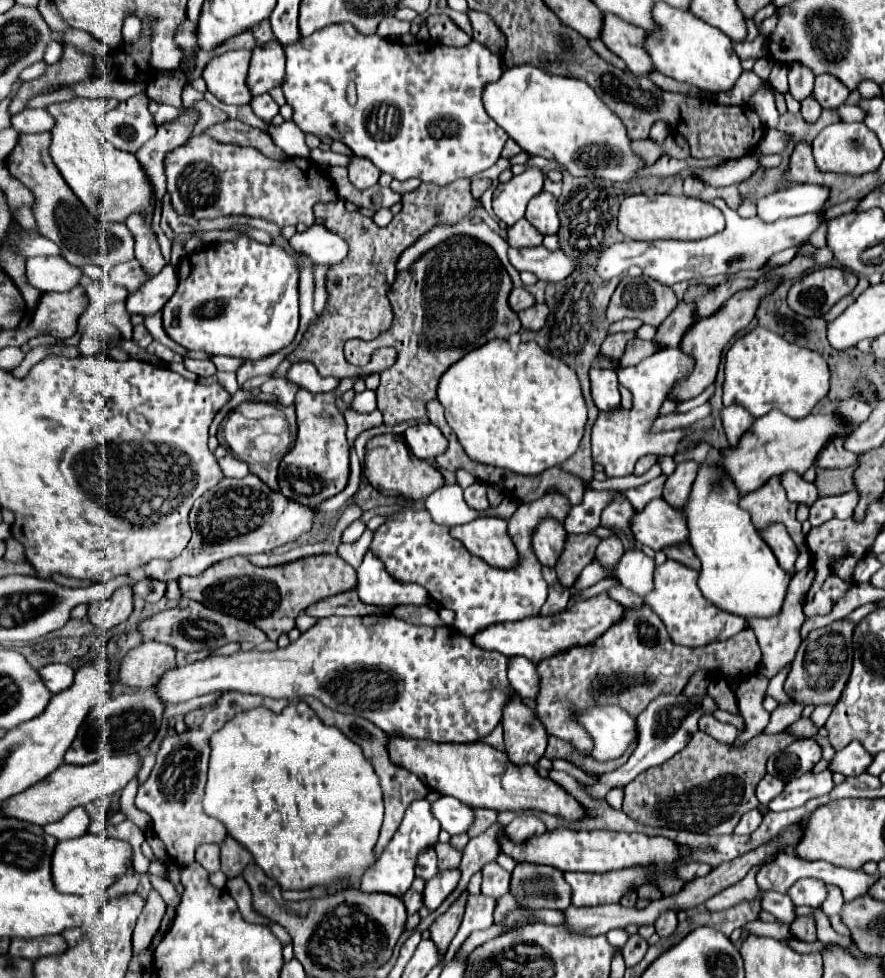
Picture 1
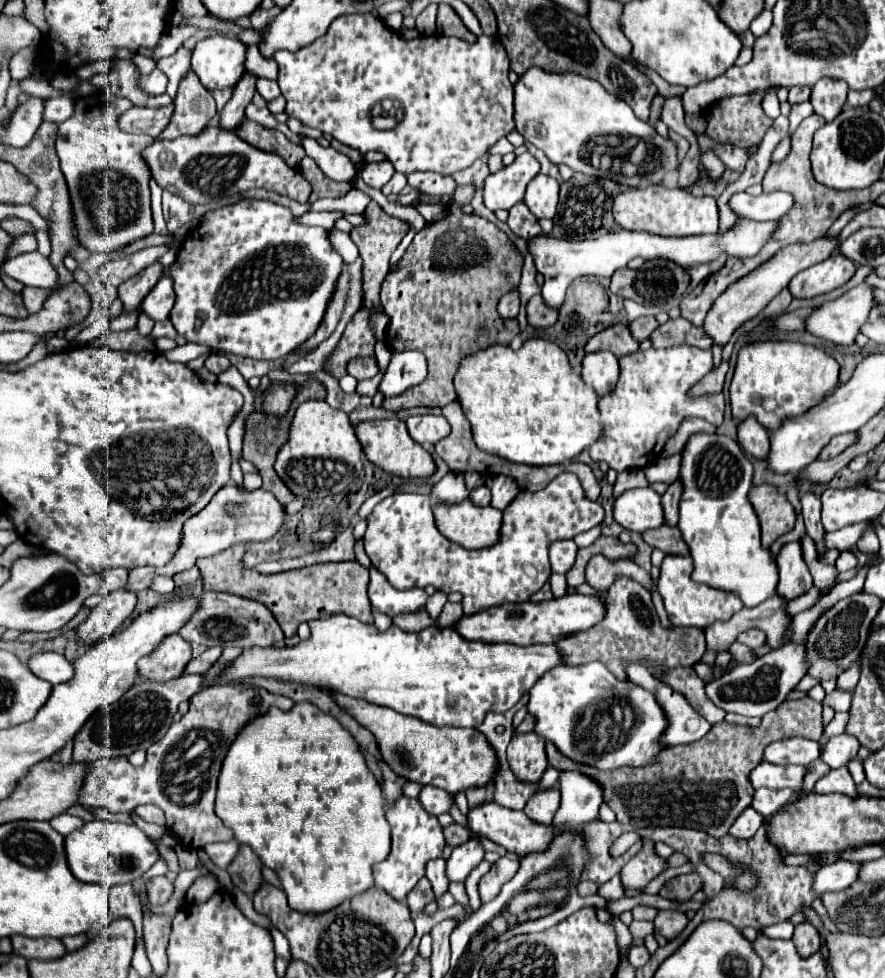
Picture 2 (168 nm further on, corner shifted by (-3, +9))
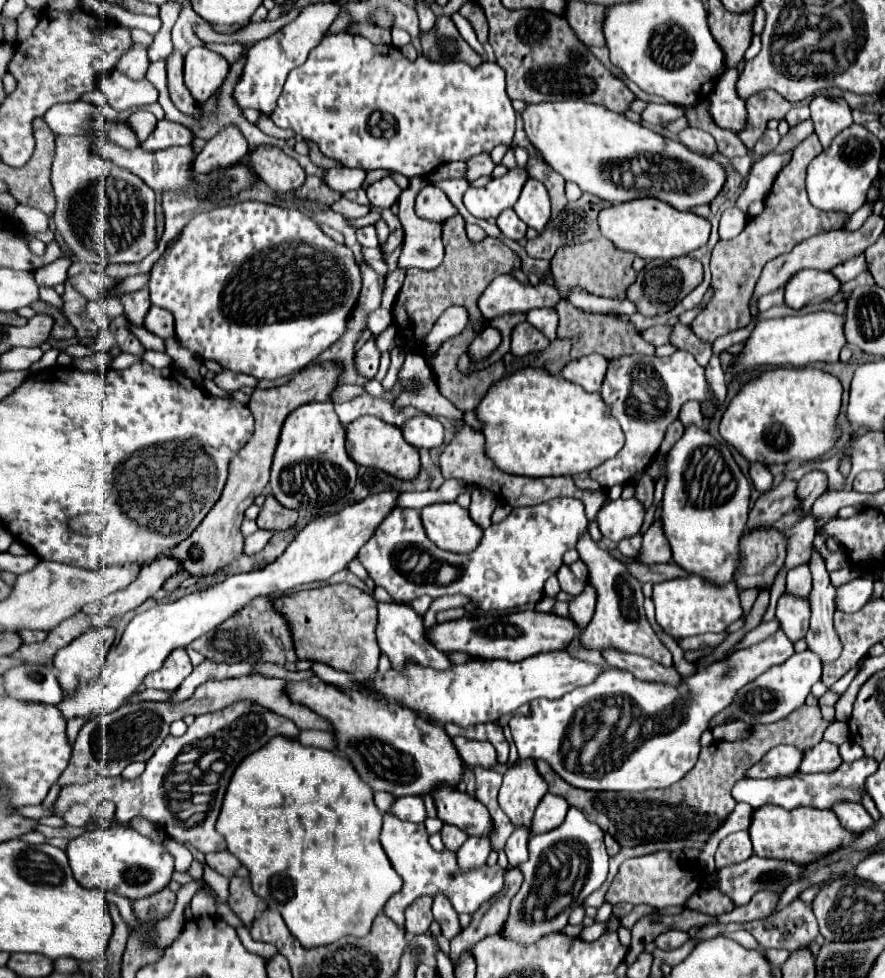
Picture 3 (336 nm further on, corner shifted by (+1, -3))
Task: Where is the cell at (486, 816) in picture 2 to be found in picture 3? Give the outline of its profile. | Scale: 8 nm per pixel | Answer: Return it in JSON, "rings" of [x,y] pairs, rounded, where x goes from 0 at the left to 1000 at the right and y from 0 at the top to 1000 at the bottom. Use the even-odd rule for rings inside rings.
{"rings":[[[496,806],[496,810],[489,810],[489,816],[494,822],[494,832],[503,843],[519,845],[530,855],[555,855],[557,838],[550,834],[550,826],[546,826],[539,816],[512,806]]]}

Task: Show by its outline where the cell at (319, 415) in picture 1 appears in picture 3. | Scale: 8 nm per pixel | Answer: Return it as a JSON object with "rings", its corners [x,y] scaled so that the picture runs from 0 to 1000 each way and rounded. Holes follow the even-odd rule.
{"rings":[[[351,411],[331,419],[318,440],[311,460],[304,501],[322,517],[331,521],[354,521],[379,515],[399,503],[403,491],[403,474],[390,460],[390,438],[383,431],[374,411]]]}

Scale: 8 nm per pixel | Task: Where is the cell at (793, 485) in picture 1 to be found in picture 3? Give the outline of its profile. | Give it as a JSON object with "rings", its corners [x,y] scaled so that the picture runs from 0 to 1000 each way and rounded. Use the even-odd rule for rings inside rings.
{"rings":[[[919,560],[914,581],[919,587],[919,601],[914,607],[916,616],[916,638],[912,644],[912,661],[925,669],[928,675],[939,677],[948,671],[948,652],[941,642],[941,626],[944,626],[944,607],[946,601],[937,593],[937,585],[932,581],[930,569]]]}

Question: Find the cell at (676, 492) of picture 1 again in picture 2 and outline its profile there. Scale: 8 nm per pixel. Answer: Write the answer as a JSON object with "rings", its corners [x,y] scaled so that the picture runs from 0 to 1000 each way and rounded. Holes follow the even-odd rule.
{"rings":[[[760,493],[754,503],[749,505],[747,509],[747,515],[749,515],[749,530],[751,530],[751,538],[765,538],[765,530],[767,530],[767,509],[769,509],[769,503],[772,503],[772,497],[765,493]]]}

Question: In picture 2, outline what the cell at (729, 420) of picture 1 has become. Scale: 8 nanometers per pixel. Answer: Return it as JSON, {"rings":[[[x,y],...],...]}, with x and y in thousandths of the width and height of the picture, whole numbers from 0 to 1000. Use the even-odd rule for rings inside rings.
{"rings":[[[846,425],[840,434],[835,434],[835,442],[833,442],[837,458],[844,464],[853,466],[855,470],[864,470],[867,462],[871,460],[869,458],[869,444],[862,440],[864,438],[860,438],[860,434]]]}

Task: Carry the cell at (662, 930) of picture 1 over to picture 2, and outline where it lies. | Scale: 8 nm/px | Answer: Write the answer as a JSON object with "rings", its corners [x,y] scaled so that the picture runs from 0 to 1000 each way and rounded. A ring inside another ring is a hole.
{"rings":[[[747,930],[740,937],[740,955],[751,957],[754,961],[765,959],[774,947],[776,947],[776,937],[772,933],[758,933],[758,930]]]}

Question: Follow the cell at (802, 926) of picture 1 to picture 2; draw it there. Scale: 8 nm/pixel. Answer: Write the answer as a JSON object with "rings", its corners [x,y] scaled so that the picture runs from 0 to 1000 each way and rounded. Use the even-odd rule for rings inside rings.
{"rings":[[[907,943],[907,945],[901,945],[898,947],[898,955],[896,955],[896,965],[898,965],[898,971],[912,980],[912,978],[919,978],[923,971],[925,971],[925,965],[928,965],[928,959],[925,959],[925,953],[919,945],[914,943]]]}

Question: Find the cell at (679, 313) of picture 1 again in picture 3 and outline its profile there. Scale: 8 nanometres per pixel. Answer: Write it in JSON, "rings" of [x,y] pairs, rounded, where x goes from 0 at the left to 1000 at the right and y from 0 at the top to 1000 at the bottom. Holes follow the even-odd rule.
{"rings":[[[921,137],[912,139],[907,145],[903,145],[896,153],[894,166],[878,178],[867,202],[864,202],[864,213],[858,221],[849,223],[844,233],[826,243],[826,245],[812,245],[810,252],[806,254],[803,262],[803,294],[806,303],[797,311],[797,315],[785,323],[781,337],[799,350],[806,350],[808,346],[821,342],[824,337],[844,333],[849,329],[849,319],[846,319],[846,305],[849,299],[860,282],[862,272],[892,258],[898,249],[934,235],[948,235],[953,229],[959,225],[959,219],[955,217],[925,217],[914,204],[910,196],[910,174],[912,168],[928,155],[928,147]]]}

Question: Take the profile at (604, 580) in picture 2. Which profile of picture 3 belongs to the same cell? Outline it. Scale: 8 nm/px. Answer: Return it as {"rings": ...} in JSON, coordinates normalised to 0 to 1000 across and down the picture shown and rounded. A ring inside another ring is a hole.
{"rings":[[[663,595],[661,603],[645,613],[643,618],[643,630],[652,636],[652,640],[661,642],[672,626],[672,618],[675,618],[675,603]]]}

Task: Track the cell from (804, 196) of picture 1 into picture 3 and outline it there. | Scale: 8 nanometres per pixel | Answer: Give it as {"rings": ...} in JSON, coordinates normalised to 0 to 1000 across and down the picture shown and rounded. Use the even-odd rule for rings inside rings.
{"rings":[[[824,213],[815,219],[815,227],[812,227],[812,241],[817,245],[821,243],[831,243],[835,237],[840,237],[840,233],[844,231],[844,219],[835,213]]]}

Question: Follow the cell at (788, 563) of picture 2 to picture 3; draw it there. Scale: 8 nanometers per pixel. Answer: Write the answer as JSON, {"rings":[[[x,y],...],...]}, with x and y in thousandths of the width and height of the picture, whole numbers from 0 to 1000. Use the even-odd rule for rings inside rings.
{"rings":[[[885,605],[878,616],[878,632],[882,636],[882,644],[892,650],[894,656],[901,656],[912,646],[912,630],[914,630],[914,613],[898,609],[894,605]]]}

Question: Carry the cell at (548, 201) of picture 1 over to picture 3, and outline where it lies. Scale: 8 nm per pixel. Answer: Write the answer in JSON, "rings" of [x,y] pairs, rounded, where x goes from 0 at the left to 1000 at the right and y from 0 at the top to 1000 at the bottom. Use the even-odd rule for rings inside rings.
{"rings":[[[598,182],[580,215],[595,231],[605,233],[607,237],[614,237],[616,229],[623,225],[623,204],[618,192],[609,184]]]}

